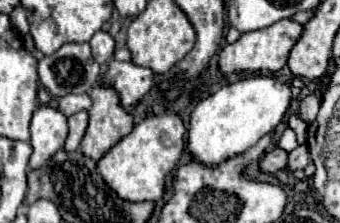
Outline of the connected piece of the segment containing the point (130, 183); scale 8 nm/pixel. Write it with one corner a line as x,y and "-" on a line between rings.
172,112
144,118
140,124
134,126
130,134
126,134
96,162
98,174
118,196
122,196
122,200
158,200
164,194
166,180
176,170
176,164
184,150
184,130
186,128
180,116

